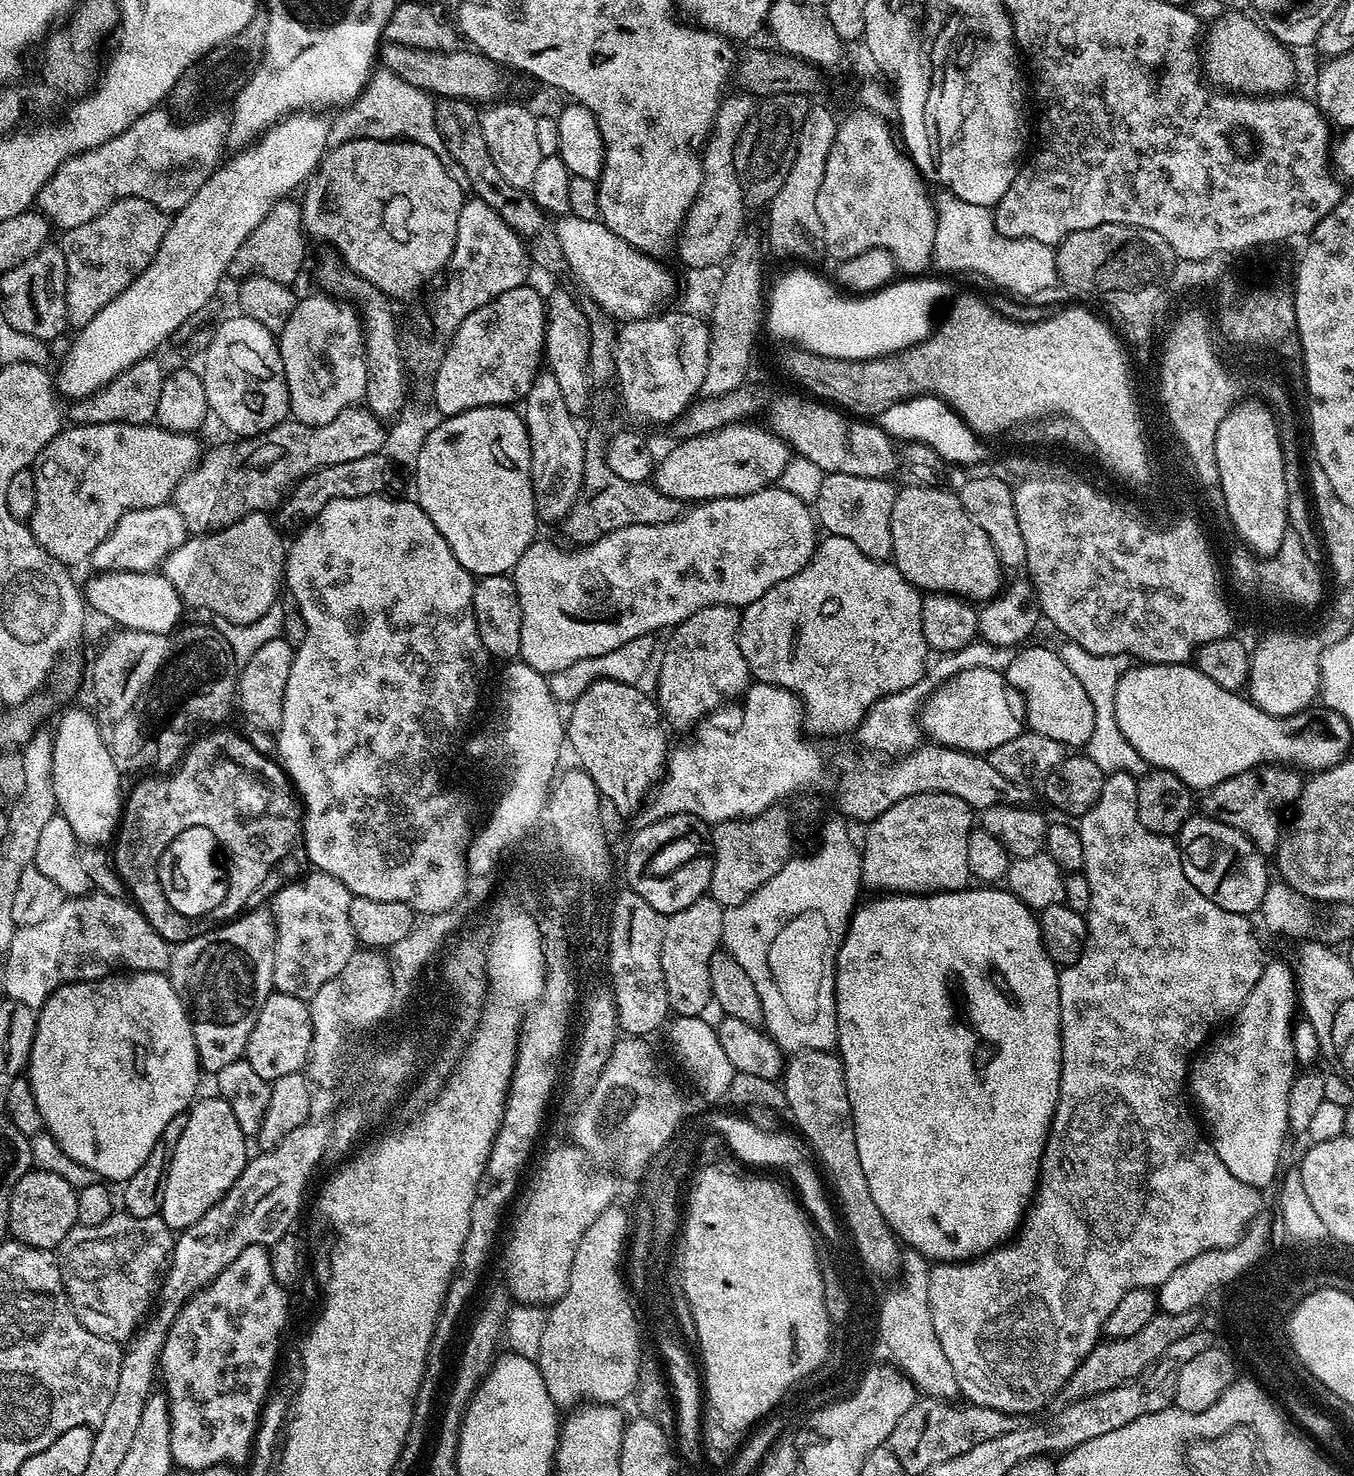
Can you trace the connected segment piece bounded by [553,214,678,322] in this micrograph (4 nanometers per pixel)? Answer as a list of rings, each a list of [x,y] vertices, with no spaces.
[[[571,214],[555,221],[554,232],[568,264],[569,273],[582,284],[587,297],[618,322],[648,319],[678,290],[671,272],[655,257],[638,251],[618,238],[599,219],[578,219]]]

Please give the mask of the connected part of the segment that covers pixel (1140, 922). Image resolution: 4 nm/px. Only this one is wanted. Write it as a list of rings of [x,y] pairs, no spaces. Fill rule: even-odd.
[[[1125,772],[1105,775],[1098,802],[1094,802],[1092,809],[1078,820],[1084,858],[1083,873],[1086,882],[1090,882],[1090,910],[1086,913],[1088,937],[1078,962],[1059,969],[1058,1002],[1062,1042],[1060,1093],[1052,1126],[1048,1129],[1044,1158],[1040,1162],[1036,1194],[1024,1214],[1024,1223],[1013,1239],[991,1252],[977,1256],[974,1260],[936,1262],[928,1269],[930,1318],[934,1318],[934,1334],[938,1334],[938,1342],[942,1342],[942,1350],[954,1370],[954,1378],[958,1378],[960,1396],[969,1405],[1009,1412],[1017,1418],[1024,1418],[1027,1412],[1036,1412],[1039,1408],[1046,1407],[1055,1396],[1061,1395],[1070,1374],[1074,1374],[1076,1367],[1091,1354],[1101,1339],[1106,1318],[1110,1318],[1110,1313],[1114,1311],[1114,1306],[1118,1306],[1126,1290],[1156,1290],[1174,1270],[1197,1257],[1200,1249],[1235,1240],[1241,1225],[1255,1212],[1257,1200],[1262,1198],[1256,1188],[1246,1186],[1246,1182],[1238,1182],[1238,1178],[1226,1170],[1226,1162],[1218,1158],[1211,1139],[1205,1133],[1205,1137],[1200,1133],[1201,1125],[1186,1099],[1186,1081],[1190,1076],[1190,1061],[1217,1029],[1231,1021],[1242,1002],[1250,998],[1250,990],[1254,990],[1258,978],[1262,978],[1266,963],[1264,948],[1260,945],[1248,916],[1222,910],[1222,906],[1214,906],[1206,894],[1198,894],[1198,890],[1190,886],[1190,878],[1186,878],[1182,870],[1177,841],[1170,836],[1154,834],[1146,830],[1142,822],[1138,822],[1136,781],[1137,777]]]

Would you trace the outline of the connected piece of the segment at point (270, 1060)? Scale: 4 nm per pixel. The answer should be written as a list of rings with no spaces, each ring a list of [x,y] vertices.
[[[273,991],[258,1010],[258,1022],[250,1030],[246,1059],[261,1078],[273,1082],[286,1074],[301,1071],[307,1065],[308,1051],[312,1048],[312,1019],[307,1003],[290,994]]]

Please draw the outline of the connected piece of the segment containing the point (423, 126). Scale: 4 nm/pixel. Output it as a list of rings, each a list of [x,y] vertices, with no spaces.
[[[383,67],[373,71],[360,96],[343,109],[340,115],[344,116],[332,120],[329,145],[335,146],[347,140],[411,140],[413,144],[426,146],[426,150],[434,153],[442,166],[446,166],[446,174],[450,174],[450,178],[454,178],[460,188],[467,189],[466,171],[447,152],[443,134],[437,128],[437,101],[433,99],[428,104],[416,104],[416,100],[388,100],[390,72]]]

